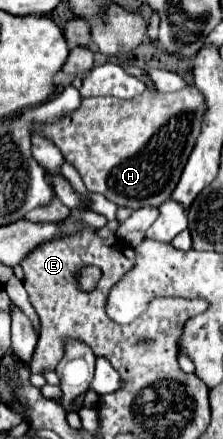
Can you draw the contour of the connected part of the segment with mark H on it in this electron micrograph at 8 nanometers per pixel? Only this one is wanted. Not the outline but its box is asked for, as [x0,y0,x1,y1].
[35,85,207,209]

